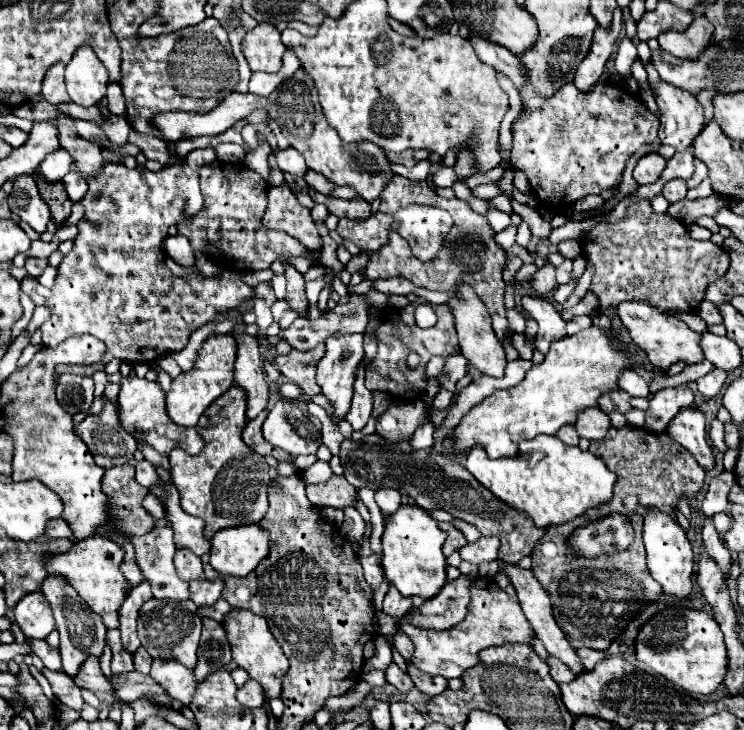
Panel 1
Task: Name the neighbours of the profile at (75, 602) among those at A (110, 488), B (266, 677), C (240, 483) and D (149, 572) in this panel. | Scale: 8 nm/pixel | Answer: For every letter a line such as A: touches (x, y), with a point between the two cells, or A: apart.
A: apart
B: apart
C: apart
D: apart

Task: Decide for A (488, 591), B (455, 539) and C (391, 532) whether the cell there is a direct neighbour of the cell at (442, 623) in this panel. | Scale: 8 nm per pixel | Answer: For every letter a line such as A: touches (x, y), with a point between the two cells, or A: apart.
A: touches (441, 629)
B: apart
C: touches (437, 593)

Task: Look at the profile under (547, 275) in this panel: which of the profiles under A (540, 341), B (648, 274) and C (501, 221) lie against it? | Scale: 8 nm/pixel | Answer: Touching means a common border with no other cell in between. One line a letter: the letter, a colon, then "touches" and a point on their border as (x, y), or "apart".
A: touches (539, 295)
B: apart
C: apart

